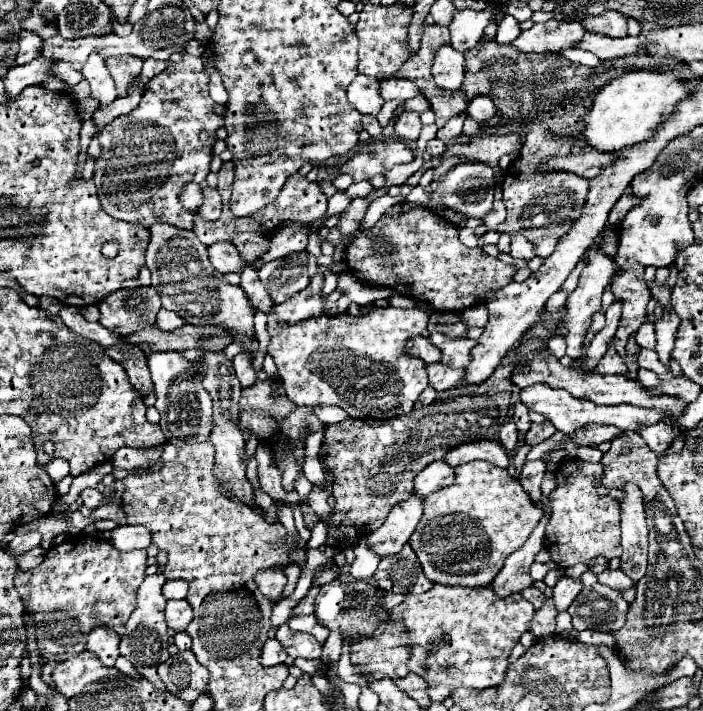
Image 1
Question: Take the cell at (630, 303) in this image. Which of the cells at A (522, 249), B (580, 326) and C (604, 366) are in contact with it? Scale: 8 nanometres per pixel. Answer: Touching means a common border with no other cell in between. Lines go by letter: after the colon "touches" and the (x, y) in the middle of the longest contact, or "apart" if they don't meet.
A: apart
B: touches (613, 276)
C: touches (616, 350)

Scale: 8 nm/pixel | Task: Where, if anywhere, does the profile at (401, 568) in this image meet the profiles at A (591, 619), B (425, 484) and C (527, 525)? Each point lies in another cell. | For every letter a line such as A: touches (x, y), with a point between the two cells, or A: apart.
A: apart
B: apart
C: touches (419, 563)

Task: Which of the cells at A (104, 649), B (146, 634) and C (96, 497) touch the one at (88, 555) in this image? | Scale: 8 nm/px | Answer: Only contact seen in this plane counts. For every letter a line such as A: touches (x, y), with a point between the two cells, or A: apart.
A: touches (100, 625)
B: touches (134, 606)
C: apart

